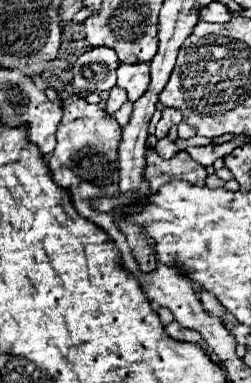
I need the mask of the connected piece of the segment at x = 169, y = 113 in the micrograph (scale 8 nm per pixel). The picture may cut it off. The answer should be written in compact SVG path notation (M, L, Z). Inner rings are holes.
M165 107L164 111L162 111L162 119L156 123L154 135L156 135L158 139L166 137L166 135L168 135L168 129L170 129L172 125L178 125L182 119L183 116L179 109Z

